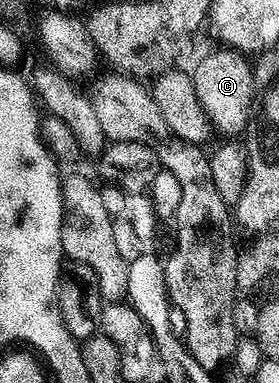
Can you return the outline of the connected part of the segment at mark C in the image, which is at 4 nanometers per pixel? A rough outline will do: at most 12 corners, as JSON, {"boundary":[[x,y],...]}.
{"boundary":[[216,49],[191,72],[198,101],[226,137],[247,128],[256,73]]}

